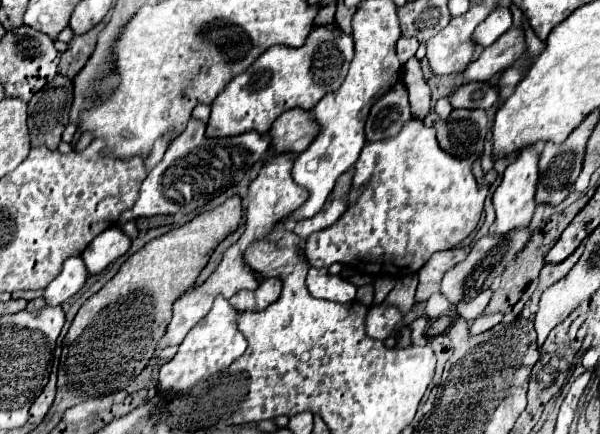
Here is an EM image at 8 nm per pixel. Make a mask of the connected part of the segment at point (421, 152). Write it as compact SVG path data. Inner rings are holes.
M420 119L406 123L404 129L392 139L366 143L354 165L352 177L356 187L364 185L364 195L360 197L360 203L356 203L352 211L346 211L328 231L320 231L320 235L312 235L312 239L306 241L304 249L308 261L312 267L330 267L338 261L356 271L378 275L386 273L394 277L416 273L436 251L456 247L476 229L488 187L478 187L472 175L474 159L476 157L452 159L448 153L440 151L436 143L436 129L426 127Z

